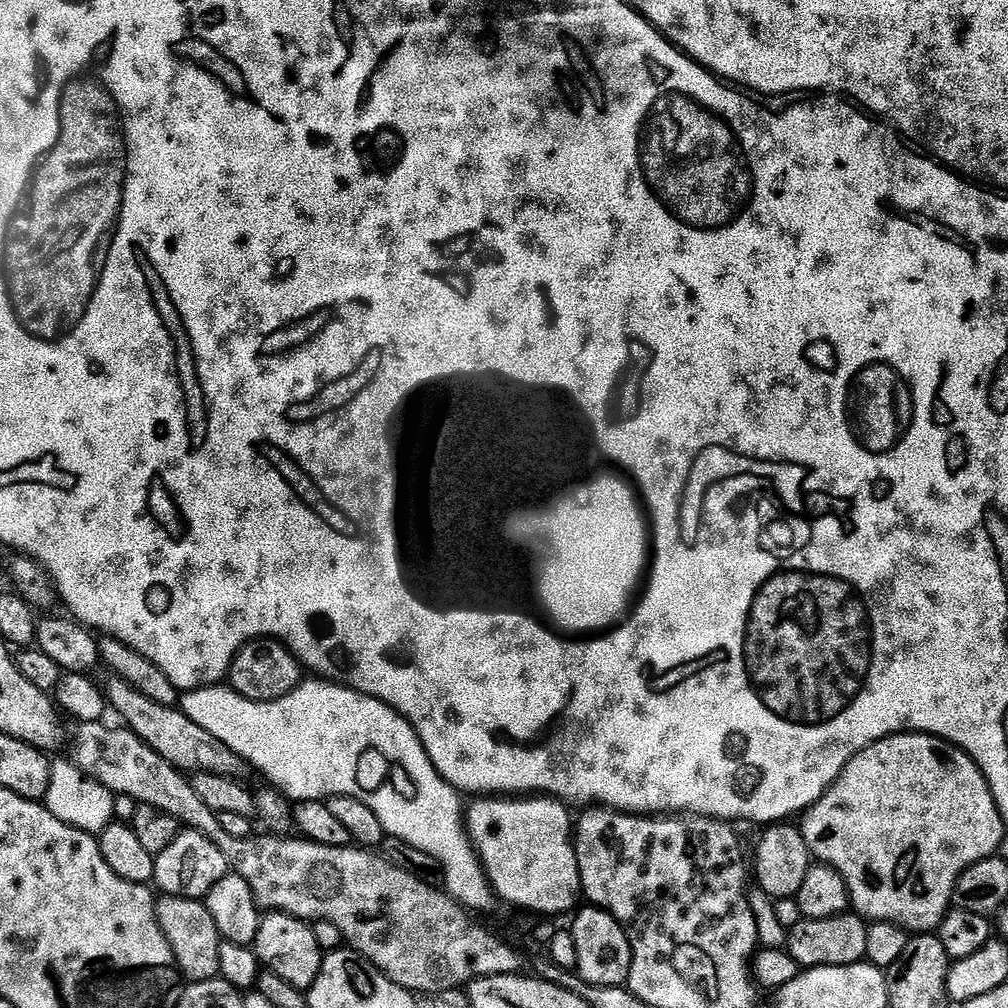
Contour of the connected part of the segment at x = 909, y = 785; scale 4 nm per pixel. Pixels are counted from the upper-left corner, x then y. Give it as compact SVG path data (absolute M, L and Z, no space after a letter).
M905 732L888 736L884 740L875 740L869 748L862 749L858 755L848 761L848 765L840 771L840 777L808 807L799 820L800 833L813 861L826 864L828 867L838 870L838 874L842 874L848 887L848 899L851 907L865 921L899 924L901 928L911 930L916 934L928 934L939 929L941 922L950 911L948 903L952 900L952 892L954 896L957 891L960 877L972 865L995 857L999 853L996 851L999 850L1000 843L1004 840L1004 828L1006 828L1006 821L1002 819L996 808L996 799L992 797L992 792L989 790L986 778L981 774L979 766L956 745L940 739L939 736L929 736L923 732Z

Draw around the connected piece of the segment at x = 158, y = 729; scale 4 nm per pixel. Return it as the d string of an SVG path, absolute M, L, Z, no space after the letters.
M114 674L111 677L104 682L106 700L109 707L122 718L125 727L178 770L199 771L196 760L192 760L192 728L197 728L198 724L177 707L162 705L144 696L121 676Z

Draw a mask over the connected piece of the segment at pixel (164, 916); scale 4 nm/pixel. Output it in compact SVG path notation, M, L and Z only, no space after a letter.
M161 895L155 901L156 922L164 931L166 942L172 948L176 967L183 979L188 982L212 980L220 976L220 945L222 937L214 918L210 918L207 903L200 900L187 900L181 896Z

